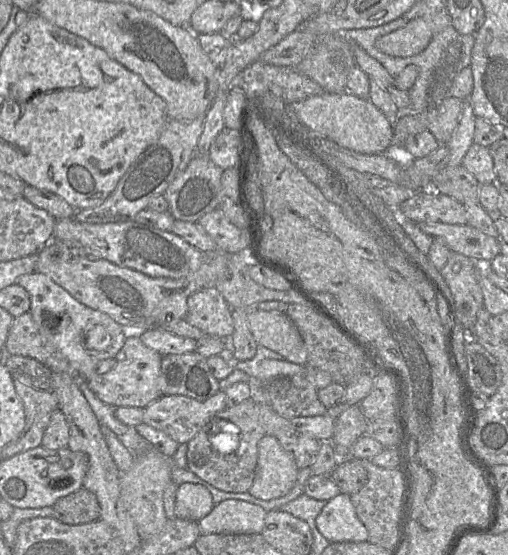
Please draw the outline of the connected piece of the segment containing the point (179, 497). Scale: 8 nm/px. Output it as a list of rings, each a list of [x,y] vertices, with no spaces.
[[[195,483],[178,485],[175,499],[175,517],[199,522],[214,507],[211,493]]]

